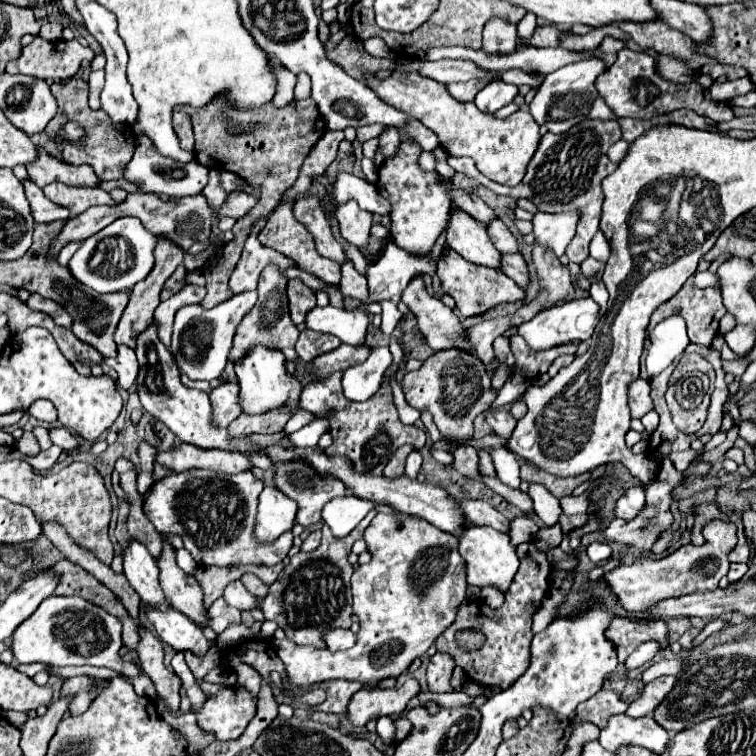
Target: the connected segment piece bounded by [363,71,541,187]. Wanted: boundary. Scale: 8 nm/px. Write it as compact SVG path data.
M395 71L387 79L377 79L375 73L367 73L363 77L365 83L379 95L379 99L419 119L427 129L431 129L449 155L473 157L477 161L477 169L485 177L507 187L515 187L523 179L525 169L541 141L539 125L535 119L531 119L527 107L521 107L507 119L497 119L493 115L481 113L475 103L461 103L453 99L443 83L423 77L417 71Z

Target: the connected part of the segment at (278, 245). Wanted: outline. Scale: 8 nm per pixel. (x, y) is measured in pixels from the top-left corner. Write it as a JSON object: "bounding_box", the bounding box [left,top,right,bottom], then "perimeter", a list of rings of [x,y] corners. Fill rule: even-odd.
{"bounding_box":[257,201,341,283],"perimeter":[[[285,201],[281,203],[269,217],[269,221],[265,223],[265,227],[259,231],[257,239],[265,245],[265,247],[271,247],[279,253],[283,253],[285,257],[289,257],[291,261],[295,261],[299,265],[301,271],[305,273],[311,273],[315,277],[319,277],[321,281],[329,281],[329,283],[337,283],[341,281],[341,265],[337,265],[337,261],[333,259],[327,259],[323,255],[317,253],[315,249],[315,241],[311,237],[311,233],[305,229],[303,223],[299,223],[293,215],[293,201]]]}

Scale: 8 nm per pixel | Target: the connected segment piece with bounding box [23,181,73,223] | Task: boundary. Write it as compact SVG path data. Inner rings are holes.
M25 181L25 195L29 199L29 205L31 205L31 213L33 213L33 219L37 223L51 223L51 221L67 221L73 217L73 213L65 207L59 207L55 203L51 203L43 191L31 183L31 181Z

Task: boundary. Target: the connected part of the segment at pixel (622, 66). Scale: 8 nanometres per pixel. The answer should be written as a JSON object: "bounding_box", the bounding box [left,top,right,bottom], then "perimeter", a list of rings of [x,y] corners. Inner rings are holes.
{"bounding_box":[597,49,733,123],"perimeter":[[[621,49],[615,65],[607,69],[605,73],[599,75],[597,79],[597,89],[607,101],[607,105],[613,109],[615,115],[619,117],[635,117],[635,119],[651,119],[657,115],[671,113],[675,109],[691,109],[703,117],[713,119],[715,123],[721,121],[731,121],[733,119],[733,109],[729,103],[723,101],[713,101],[711,93],[703,89],[697,81],[689,85],[673,85],[665,81],[655,69],[655,59],[647,53],[641,51],[631,51],[631,49]]]}

